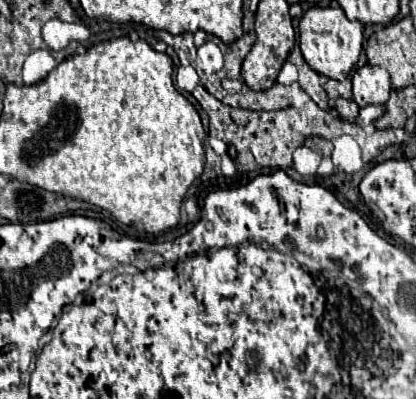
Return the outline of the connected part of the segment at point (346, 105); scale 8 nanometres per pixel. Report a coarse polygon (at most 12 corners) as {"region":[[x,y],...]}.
{"region":[[336,98],[334,108],[340,118],[352,122],[358,112],[354,100]]}

